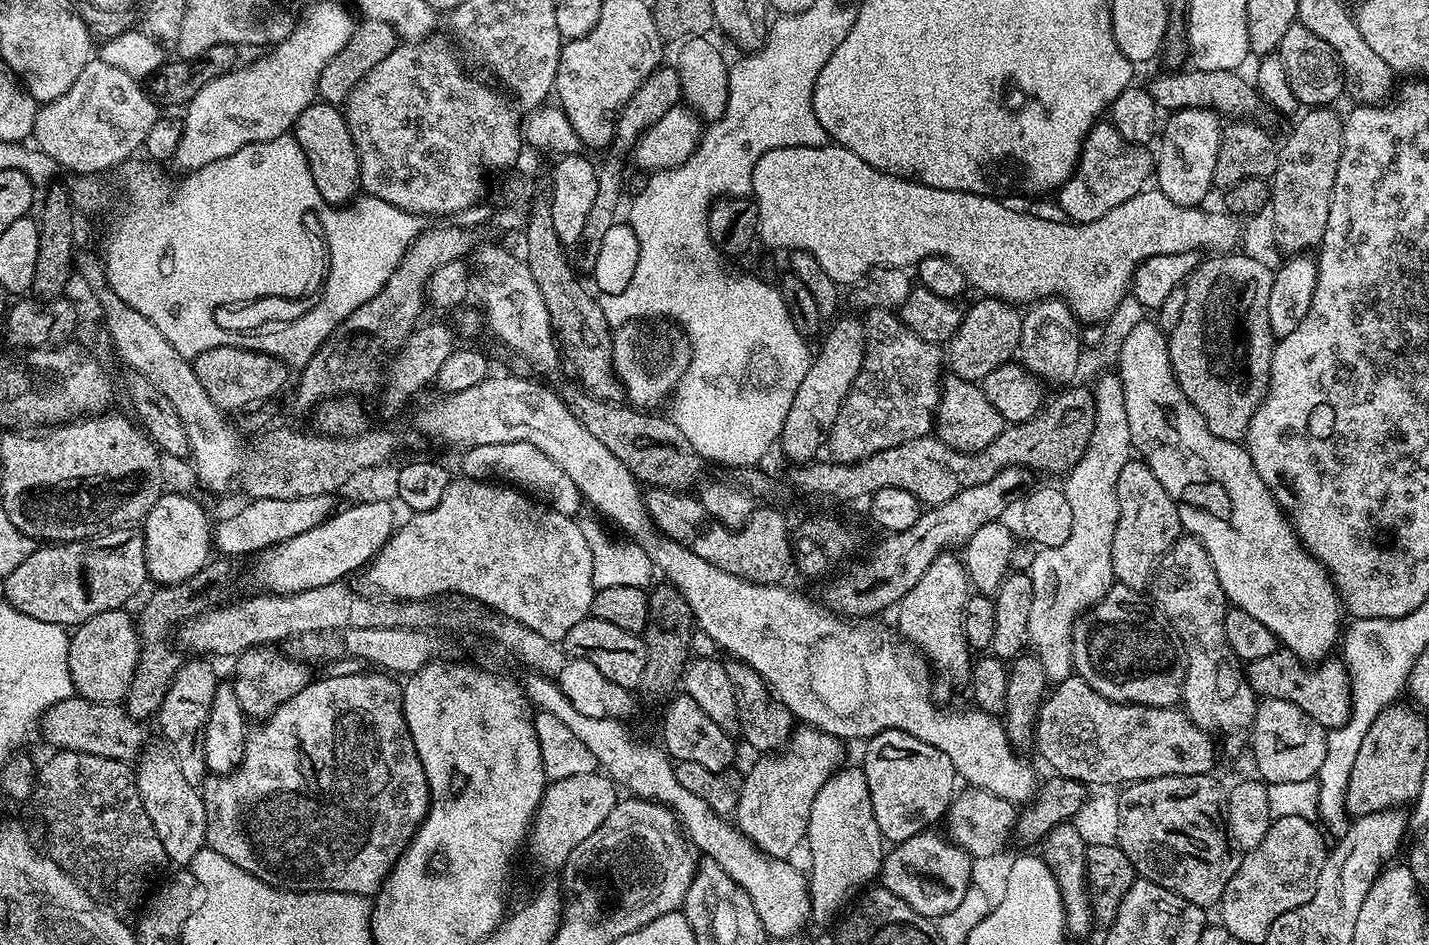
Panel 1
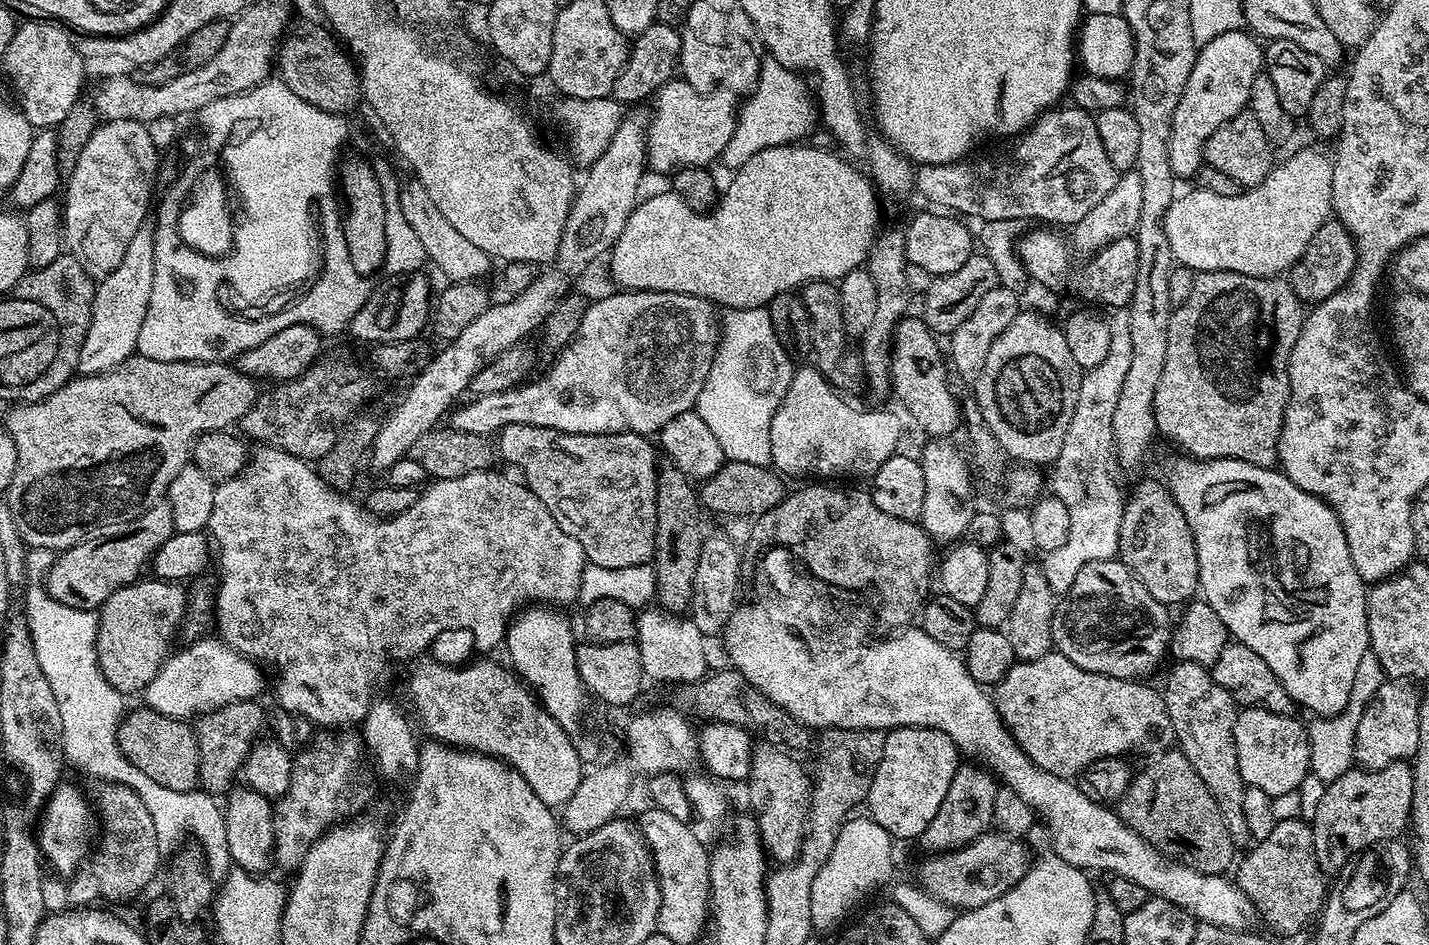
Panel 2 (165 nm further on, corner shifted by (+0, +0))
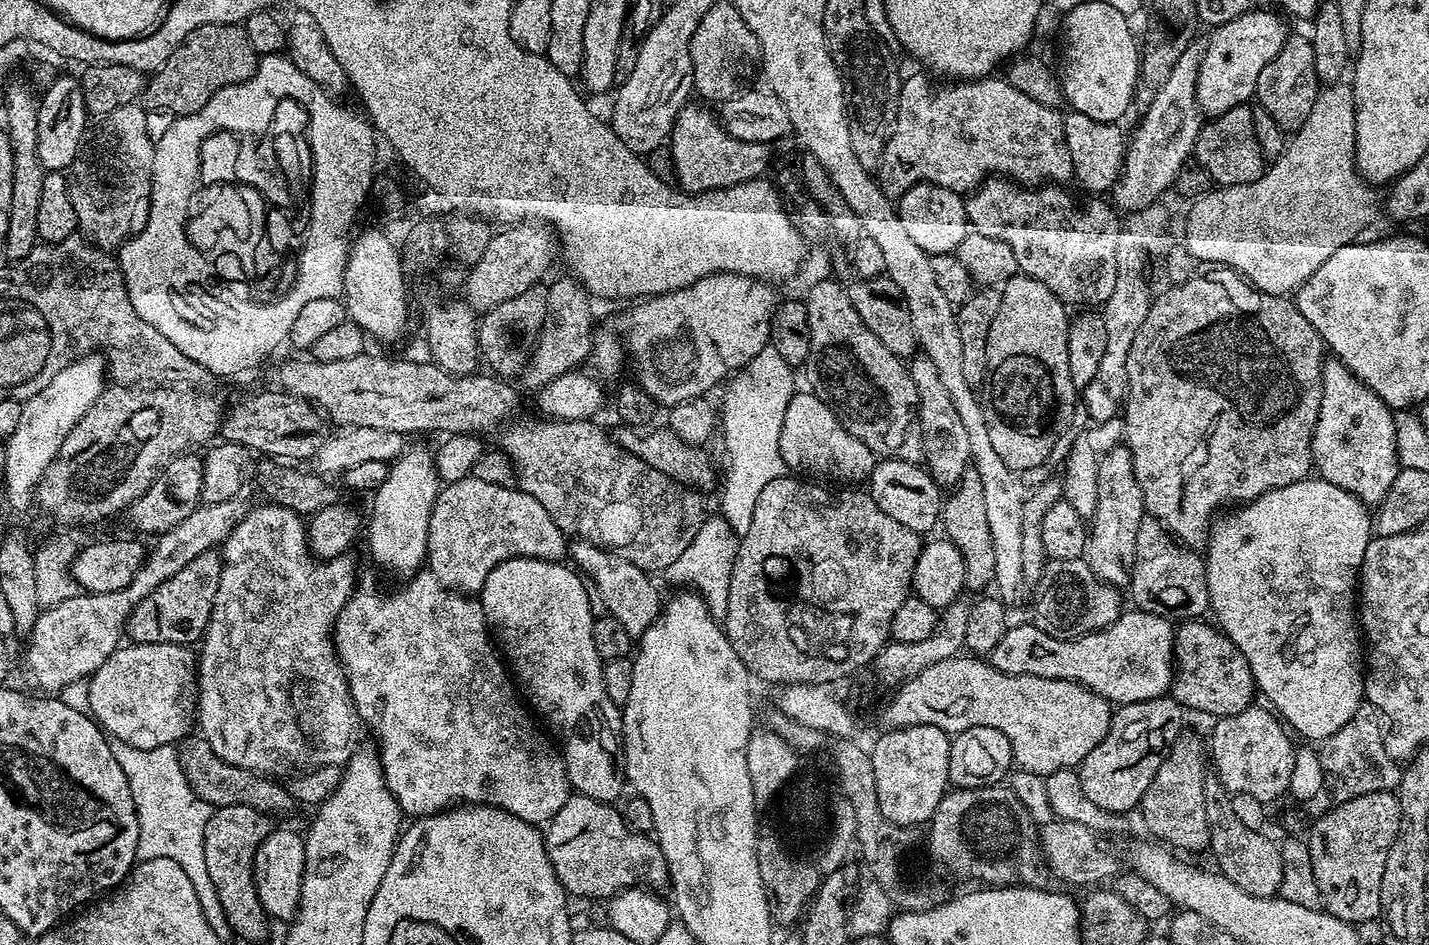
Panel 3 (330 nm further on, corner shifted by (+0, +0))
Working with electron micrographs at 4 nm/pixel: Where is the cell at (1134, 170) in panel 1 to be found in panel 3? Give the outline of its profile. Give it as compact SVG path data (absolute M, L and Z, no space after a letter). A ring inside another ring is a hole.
M920 72L901 79L898 114L880 159L878 183L888 200L900 201L902 194L916 184L937 184L951 192L971 194L997 174L1020 186L1064 186L1069 183L1067 180L1073 179L1064 116L1057 109L1034 102L1034 98L1022 94L1022 90L1014 90L1004 78L952 82L949 88L935 88L927 80L929 77Z

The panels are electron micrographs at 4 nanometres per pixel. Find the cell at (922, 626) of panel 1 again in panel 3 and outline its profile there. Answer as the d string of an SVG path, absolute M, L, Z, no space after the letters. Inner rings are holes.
M923 354L911 357L910 371L916 389L920 395L920 410L918 419L920 421L920 436L924 439L923 459L926 461L928 473L932 479L941 486L954 486L963 474L965 468L969 467L972 455L970 454L970 438L966 438L966 426L962 426L962 418L958 418L958 410L954 408L954 402L950 402L950 394L946 394L946 386L942 386L942 378L938 378L938 366L930 362L930 358Z

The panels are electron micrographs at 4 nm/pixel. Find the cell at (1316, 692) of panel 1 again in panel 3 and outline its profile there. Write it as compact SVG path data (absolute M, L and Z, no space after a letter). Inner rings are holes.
M1207 619L1186 620L1176 631L1176 654L1174 675L1170 695L1180 701L1185 709L1205 712L1211 718L1242 714L1253 703L1252 695L1257 695L1256 680L1250 666L1234 646L1234 642L1215 623Z

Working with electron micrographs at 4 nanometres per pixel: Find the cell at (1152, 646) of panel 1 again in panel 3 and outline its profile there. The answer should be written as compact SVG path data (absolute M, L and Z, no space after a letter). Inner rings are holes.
M1084 558L1049 560L1039 582L1034 586L1034 592L1037 592L1034 622L1042 630L1046 630L1046 634L1063 640L1074 640L1088 632L1109 628L1122 611L1121 589L1099 580Z

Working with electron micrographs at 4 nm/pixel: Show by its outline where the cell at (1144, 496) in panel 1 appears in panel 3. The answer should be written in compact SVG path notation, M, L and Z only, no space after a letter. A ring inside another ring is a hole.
M1145 515L1142 526L1138 526L1138 546L1131 588L1132 600L1136 603L1133 605L1139 611L1167 616L1173 622L1203 617L1210 608L1205 557L1199 551L1181 544L1153 516Z

